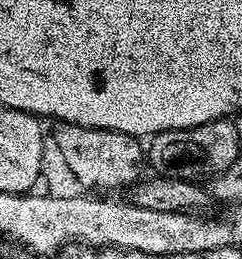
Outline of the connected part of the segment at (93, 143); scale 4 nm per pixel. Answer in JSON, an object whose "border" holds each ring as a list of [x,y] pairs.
{"border":[[[62,123],[54,131],[54,143],[62,163],[74,174],[79,188],[94,193],[118,193],[133,188],[143,178],[144,147],[135,136],[105,131],[95,127],[81,127],[75,123]]]}

